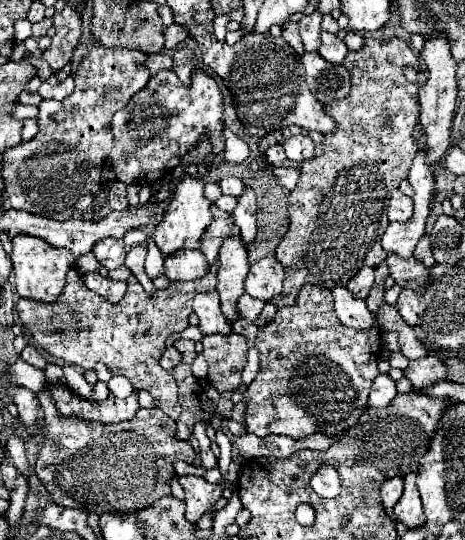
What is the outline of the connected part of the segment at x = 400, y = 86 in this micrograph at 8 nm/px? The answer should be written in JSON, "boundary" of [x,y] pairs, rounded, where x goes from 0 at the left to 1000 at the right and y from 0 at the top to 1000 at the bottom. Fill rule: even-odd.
{"boundary":[[[787,70],[783,85],[778,85],[774,93],[748,96],[748,104],[744,104],[744,111],[740,111],[740,126],[753,133],[757,163],[753,163],[753,170],[748,170],[744,181],[718,185],[714,193],[701,193],[701,196],[697,196],[697,207],[701,207],[710,219],[718,219],[723,237],[718,237],[714,244],[697,248],[697,263],[692,263],[692,267],[680,267],[680,270],[675,270],[675,293],[645,304],[645,333],[641,333],[637,348],[619,359],[619,400],[624,400],[624,404],[619,404],[619,426],[615,426],[611,441],[602,444],[602,452],[594,456],[594,467],[585,470],[585,474],[594,474],[594,481],[611,493],[611,537],[606,537],[606,544],[598,544],[594,552],[581,556],[594,570],[628,567],[632,556],[637,556],[637,548],[641,548],[641,541],[645,541],[645,533],[649,533],[654,526],[680,526],[680,530],[692,530],[692,533],[705,533],[705,537],[714,537],[714,533],[723,533],[723,530],[744,530],[748,519],[753,519],[778,493],[804,496],[804,493],[813,493],[813,489],[822,489],[822,485],[830,481],[834,470],[830,470],[830,467],[822,463],[822,456],[817,456],[822,430],[830,426],[830,415],[839,411],[834,400],[830,400],[830,385],[834,385],[839,356],[852,352],[856,341],[877,326],[877,315],[882,315],[882,307],[886,307],[886,296],[890,296],[890,289],[895,289],[895,281],[899,281],[899,274],[895,274],[895,267],[890,267],[890,256],[886,256],[886,244],[890,244],[890,230],[899,226],[899,167],[903,167],[908,152],[916,148],[912,130],[895,130],[895,133],[908,133],[903,152],[882,152],[882,148],[873,148],[873,141],[869,141],[869,126],[873,126],[873,122],[908,126],[908,122],[903,122],[903,111],[895,107],[895,100],[890,100],[886,89],[877,85],[877,78],[865,74],[865,70],[834,70],[834,74],[822,74],[822,70]]]}

